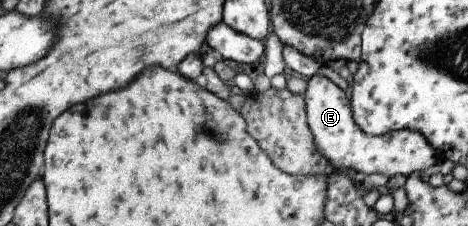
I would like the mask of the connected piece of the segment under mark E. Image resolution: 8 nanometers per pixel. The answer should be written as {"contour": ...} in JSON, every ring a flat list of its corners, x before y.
{"contour":[[316,73,307,81,305,91,307,123,314,135,315,145,330,164,330,170,351,168,364,174,395,174,408,176,413,172,430,171,437,164,437,150,418,131,402,129,385,135,370,136,354,122,351,100,332,80]]}

